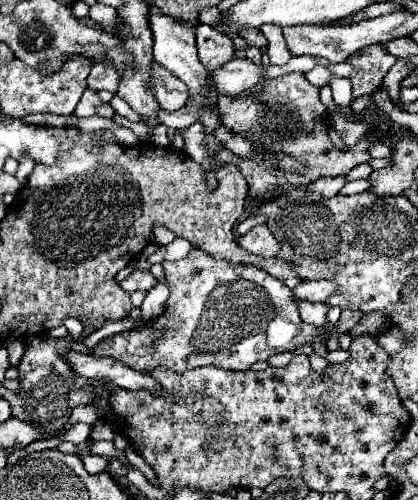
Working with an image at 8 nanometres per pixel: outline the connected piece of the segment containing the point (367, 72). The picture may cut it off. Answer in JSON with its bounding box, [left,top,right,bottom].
[352,45,396,97]

